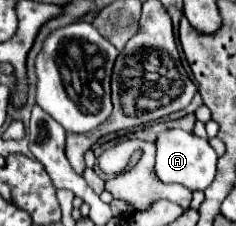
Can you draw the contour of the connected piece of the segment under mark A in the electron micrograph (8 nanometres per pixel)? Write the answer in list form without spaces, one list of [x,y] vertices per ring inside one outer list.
[[[168,129],[156,137],[156,175],[164,183],[178,183],[190,191],[204,191],[216,175],[216,153],[208,145],[208,139],[196,137],[182,129]]]

